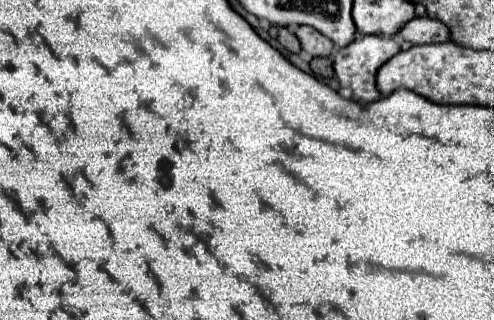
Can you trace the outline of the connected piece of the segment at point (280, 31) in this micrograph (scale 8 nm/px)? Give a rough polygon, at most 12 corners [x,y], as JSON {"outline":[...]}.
{"outline":[[271,26],[269,34],[289,52],[301,50],[297,36],[283,26]]}

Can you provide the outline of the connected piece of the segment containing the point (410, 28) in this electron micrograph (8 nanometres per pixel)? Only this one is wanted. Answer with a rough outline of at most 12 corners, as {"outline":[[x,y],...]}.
{"outline":[[413,18],[397,38],[411,44],[447,42],[439,20]]}

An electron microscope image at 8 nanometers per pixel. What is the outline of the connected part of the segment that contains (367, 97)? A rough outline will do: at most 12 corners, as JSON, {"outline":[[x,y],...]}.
{"outline":[[359,36],[337,50],[339,94],[381,98],[375,74],[399,52],[389,36]]}

